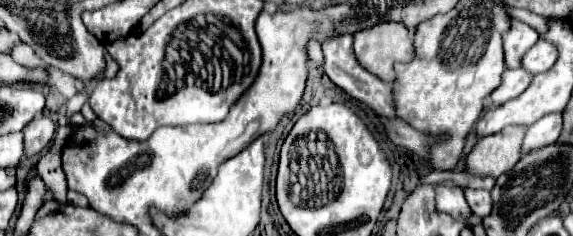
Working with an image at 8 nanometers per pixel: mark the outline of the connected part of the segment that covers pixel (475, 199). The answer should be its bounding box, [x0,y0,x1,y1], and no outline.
[464,189,492,219]

